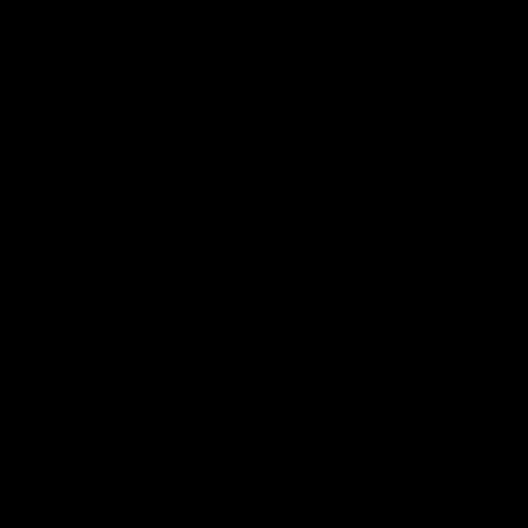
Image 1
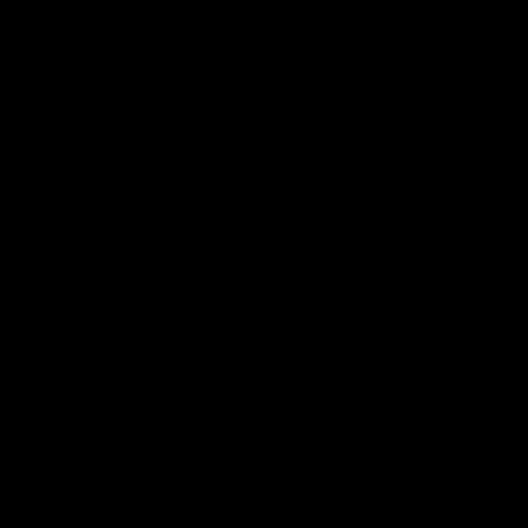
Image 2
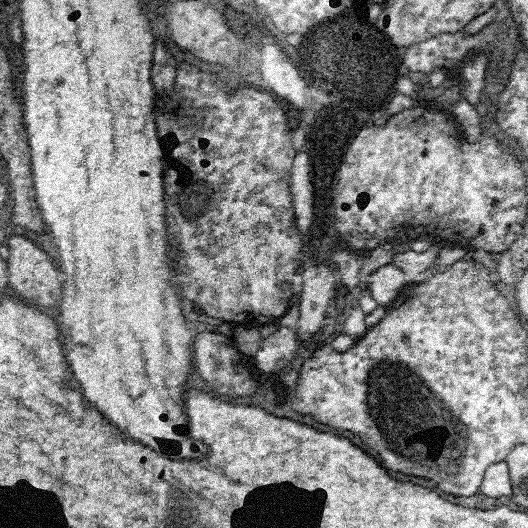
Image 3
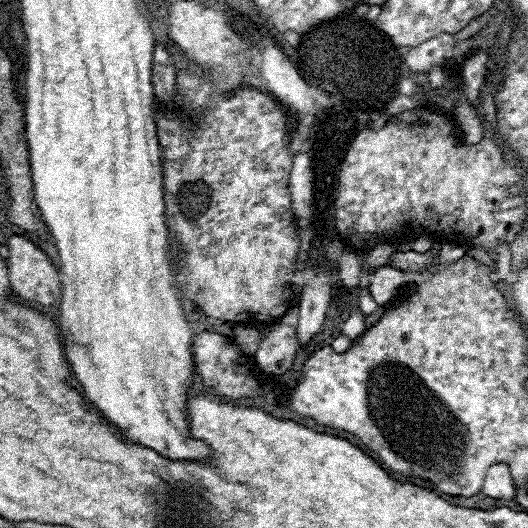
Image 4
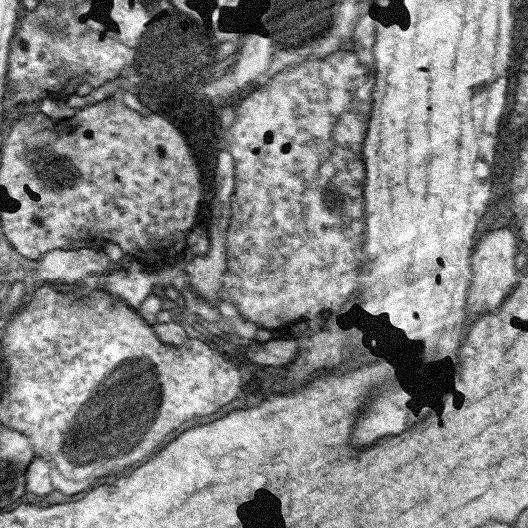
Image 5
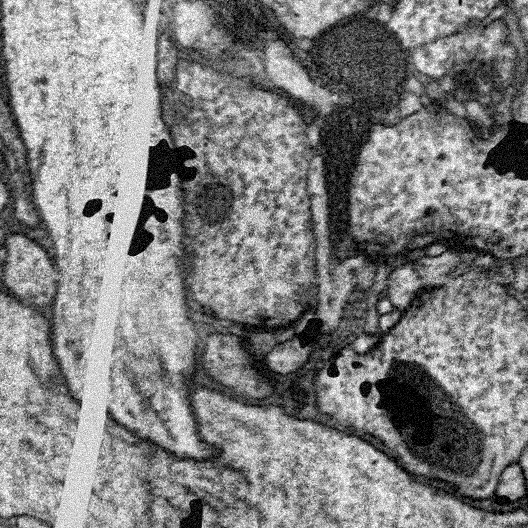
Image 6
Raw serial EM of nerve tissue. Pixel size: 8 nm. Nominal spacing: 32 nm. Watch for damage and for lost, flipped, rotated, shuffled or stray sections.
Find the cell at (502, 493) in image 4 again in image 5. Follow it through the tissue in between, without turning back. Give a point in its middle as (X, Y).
(39, 473)

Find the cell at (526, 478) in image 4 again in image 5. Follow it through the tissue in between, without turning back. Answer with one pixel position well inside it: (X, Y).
(1, 480)

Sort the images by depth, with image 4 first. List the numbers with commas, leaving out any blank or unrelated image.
4, 3, 6, 5

